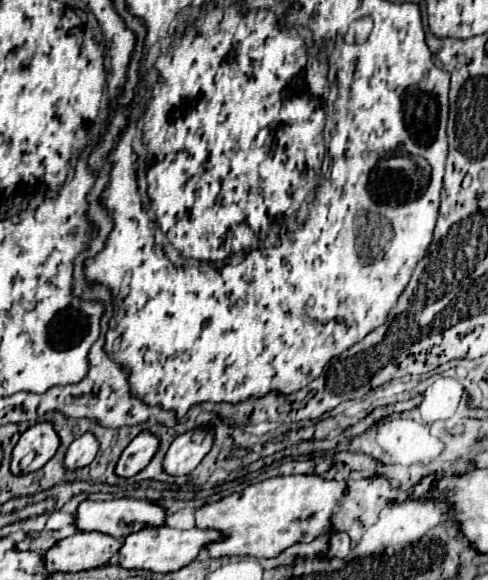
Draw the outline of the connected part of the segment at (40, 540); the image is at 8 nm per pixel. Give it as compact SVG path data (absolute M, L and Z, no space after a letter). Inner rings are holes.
M36 533L36 535L28 535L26 539L22 539L16 547L20 551L36 551L36 553L44 553L46 549L54 547L58 541L54 537L48 537L48 535L42 535L42 533Z

